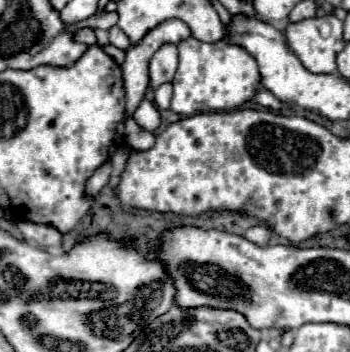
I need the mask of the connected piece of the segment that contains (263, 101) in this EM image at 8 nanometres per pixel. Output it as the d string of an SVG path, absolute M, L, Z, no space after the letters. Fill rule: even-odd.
M259 89L253 97L255 103L259 103L261 107L267 107L267 109L273 109L273 111L279 111L283 107L283 103L279 99L275 99L275 95L271 95L267 89Z

